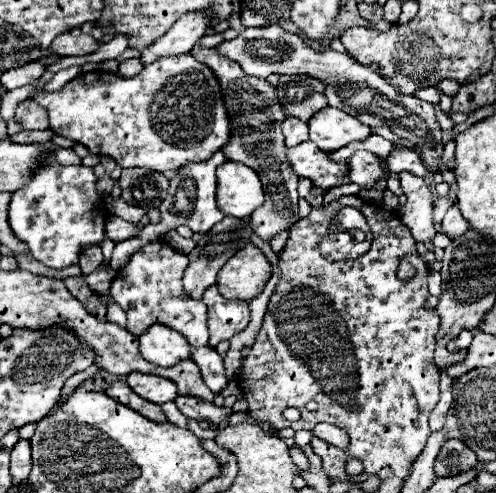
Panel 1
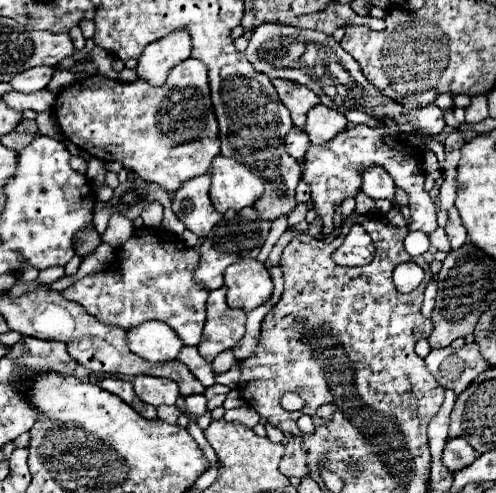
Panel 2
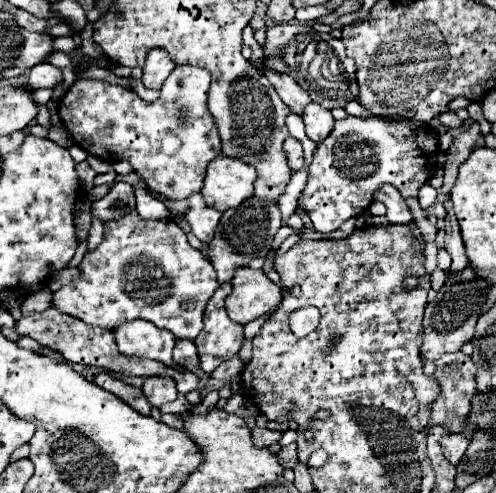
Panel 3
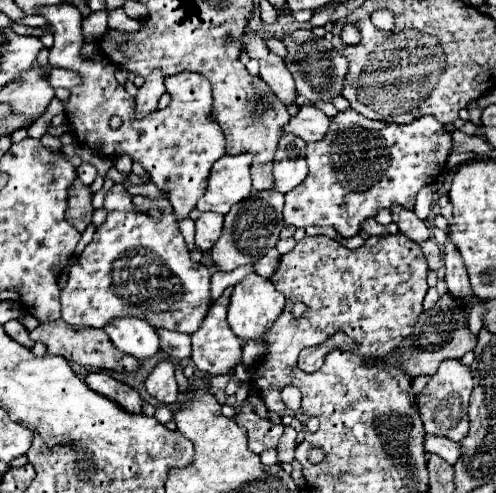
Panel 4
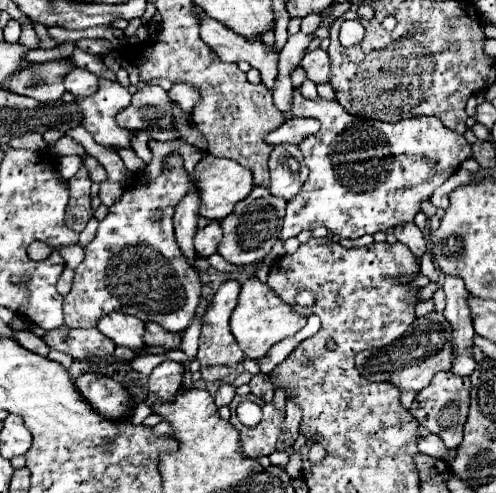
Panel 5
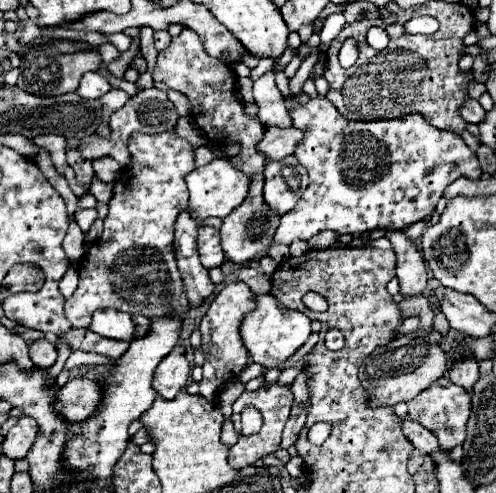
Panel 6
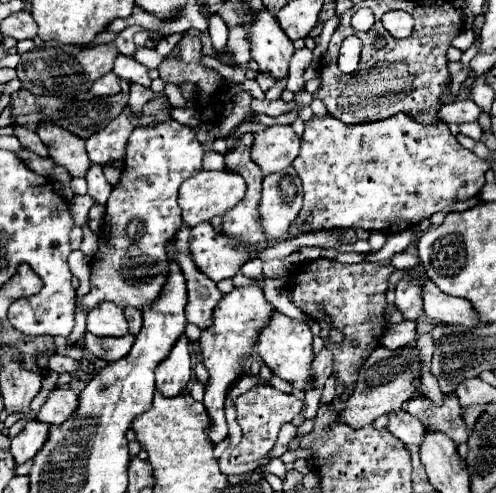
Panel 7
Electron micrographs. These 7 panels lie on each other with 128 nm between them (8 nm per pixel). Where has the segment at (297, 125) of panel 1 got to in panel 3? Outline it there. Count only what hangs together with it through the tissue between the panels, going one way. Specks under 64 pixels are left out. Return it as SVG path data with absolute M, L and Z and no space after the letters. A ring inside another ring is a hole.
M288 136L286 142L284 142L284 152L286 152L286 158L288 158L290 168L292 168L294 172L300 170L302 164L304 164L304 158L302 158L302 144L300 144L296 138Z

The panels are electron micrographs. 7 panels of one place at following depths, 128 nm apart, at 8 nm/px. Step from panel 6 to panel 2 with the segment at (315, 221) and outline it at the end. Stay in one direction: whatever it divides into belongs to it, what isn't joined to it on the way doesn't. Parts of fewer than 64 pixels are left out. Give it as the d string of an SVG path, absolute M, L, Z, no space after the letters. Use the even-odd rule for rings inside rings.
M348 124L348 130L334 140L326 142L324 146L310 146L304 156L304 172L302 180L312 190L312 202L318 210L318 216L322 216L324 222L324 234L332 232L332 216L336 204L340 204L348 196L356 196L362 184L362 172L378 164L386 168L386 172L392 176L394 184L408 192L408 208L410 208L410 230L420 230L424 234L432 234L436 224L436 204L430 198L430 194L424 190L424 168L422 168L422 150L416 146L410 146L406 142L394 140L386 136L382 130L372 130L364 124Z

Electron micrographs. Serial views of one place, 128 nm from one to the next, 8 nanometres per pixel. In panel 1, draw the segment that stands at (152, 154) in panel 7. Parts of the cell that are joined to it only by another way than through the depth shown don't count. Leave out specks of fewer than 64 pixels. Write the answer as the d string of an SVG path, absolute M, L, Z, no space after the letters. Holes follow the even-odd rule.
M150 242L130 256L130 262L118 270L110 286L110 298L118 302L128 316L128 332L140 336L152 324L164 324L186 336L194 348L208 346L206 306L192 300L182 288L182 274L186 266L188 256L172 250L166 242Z

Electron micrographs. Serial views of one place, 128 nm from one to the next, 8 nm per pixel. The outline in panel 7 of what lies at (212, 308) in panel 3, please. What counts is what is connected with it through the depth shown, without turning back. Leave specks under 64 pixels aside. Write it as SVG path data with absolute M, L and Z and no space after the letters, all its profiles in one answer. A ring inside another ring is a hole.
M246 286L246 288L234 288L232 292L224 294L218 306L212 314L212 326L202 330L200 346L202 346L202 360L210 374L206 382L204 392L204 406L208 410L208 416L212 418L212 426L208 428L208 438L218 444L226 438L228 426L224 418L224 400L228 394L228 388L238 380L238 376L244 370L244 364L248 362L252 354L252 346L256 344L256 336L260 328L268 322L272 312L272 304L266 302L264 292L258 286Z

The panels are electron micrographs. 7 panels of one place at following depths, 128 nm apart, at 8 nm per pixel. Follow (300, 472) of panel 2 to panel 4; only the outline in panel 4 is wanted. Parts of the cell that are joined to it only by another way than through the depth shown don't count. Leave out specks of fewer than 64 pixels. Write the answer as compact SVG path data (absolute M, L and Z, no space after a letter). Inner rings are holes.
M286 428L280 444L276 446L278 450L278 462L292 462L294 460L294 448L296 448L296 430L294 428Z

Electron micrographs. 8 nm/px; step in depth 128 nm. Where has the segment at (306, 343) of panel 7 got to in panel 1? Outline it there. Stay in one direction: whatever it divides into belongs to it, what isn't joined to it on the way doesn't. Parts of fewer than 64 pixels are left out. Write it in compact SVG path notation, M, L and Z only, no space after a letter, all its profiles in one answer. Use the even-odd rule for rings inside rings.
M248 242L218 272L218 288L228 300L250 300L264 290L270 274L272 268L264 252Z

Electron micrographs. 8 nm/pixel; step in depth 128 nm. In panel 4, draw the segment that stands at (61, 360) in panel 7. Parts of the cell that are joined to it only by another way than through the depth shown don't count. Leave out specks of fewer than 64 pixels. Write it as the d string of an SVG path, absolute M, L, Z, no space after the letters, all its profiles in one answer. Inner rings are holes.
M18 320L6 322L6 324L4 324L4 330L6 330L8 336L10 336L12 340L16 340L18 344L22 344L22 346L26 346L26 348L32 348L32 346L34 346L34 342L32 342L30 336L28 336L28 330L26 330Z

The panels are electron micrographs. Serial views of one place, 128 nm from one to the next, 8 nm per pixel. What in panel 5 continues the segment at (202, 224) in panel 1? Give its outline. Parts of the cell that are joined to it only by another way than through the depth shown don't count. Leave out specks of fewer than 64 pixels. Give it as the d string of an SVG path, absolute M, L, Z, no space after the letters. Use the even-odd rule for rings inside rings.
M210 220L206 228L200 228L194 238L194 248L200 256L210 256L216 252L218 242L222 240L222 228L220 220Z

